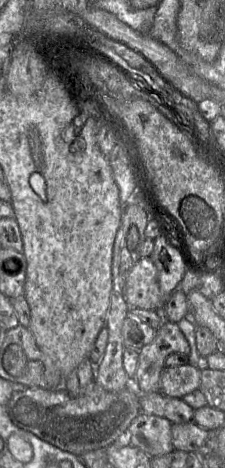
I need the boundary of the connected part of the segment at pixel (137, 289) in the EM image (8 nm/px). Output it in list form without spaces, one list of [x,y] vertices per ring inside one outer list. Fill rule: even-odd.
[[[140,258],[126,275],[125,297],[129,307],[146,310],[164,308],[159,273],[150,258]]]

